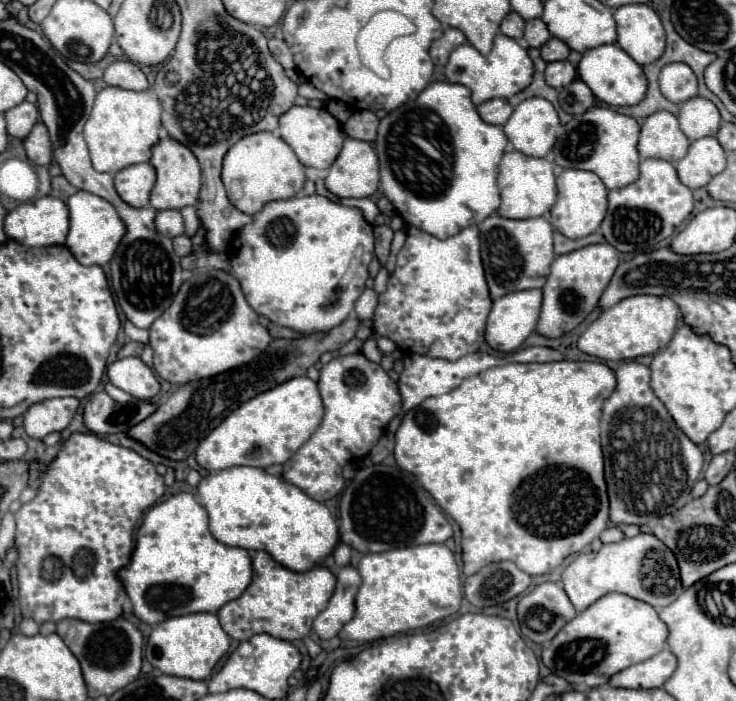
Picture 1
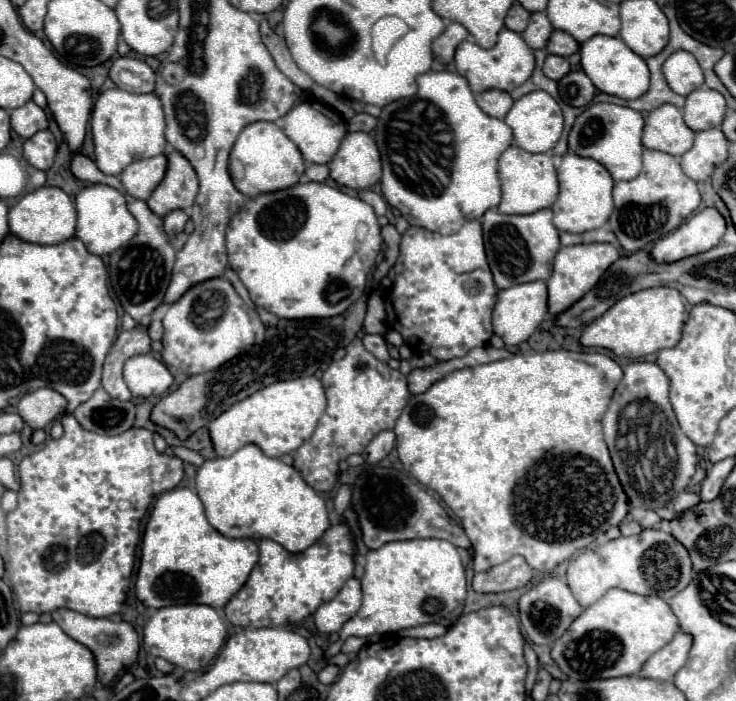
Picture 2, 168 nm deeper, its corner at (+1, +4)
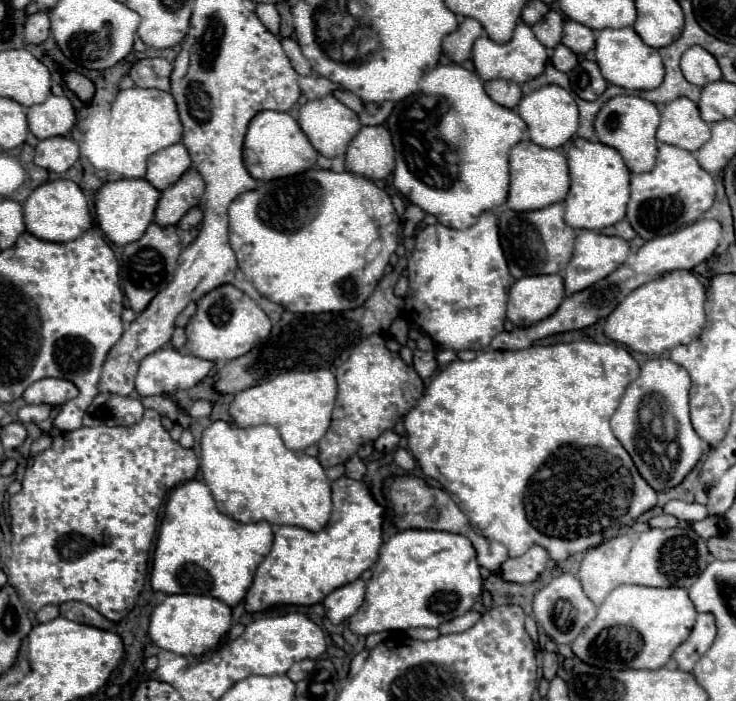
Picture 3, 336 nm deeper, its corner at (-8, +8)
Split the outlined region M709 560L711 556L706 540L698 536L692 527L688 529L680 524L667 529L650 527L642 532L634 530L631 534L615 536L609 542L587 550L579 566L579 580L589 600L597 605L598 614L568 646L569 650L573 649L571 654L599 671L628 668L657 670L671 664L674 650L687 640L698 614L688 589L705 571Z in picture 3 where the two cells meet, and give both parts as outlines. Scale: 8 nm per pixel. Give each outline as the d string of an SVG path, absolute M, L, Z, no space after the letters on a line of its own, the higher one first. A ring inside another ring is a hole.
M680 524L667 529L650 527L647 531L634 530L631 534L615 536L609 542L587 550L579 566L579 580L589 600L599 607L608 594L622 584L689 589L705 571L709 560L706 540L692 527L688 529Z
M622 584L608 594L595 619L568 648L573 649L573 656L599 671L657 670L671 664L674 650L691 634L697 614L686 588Z

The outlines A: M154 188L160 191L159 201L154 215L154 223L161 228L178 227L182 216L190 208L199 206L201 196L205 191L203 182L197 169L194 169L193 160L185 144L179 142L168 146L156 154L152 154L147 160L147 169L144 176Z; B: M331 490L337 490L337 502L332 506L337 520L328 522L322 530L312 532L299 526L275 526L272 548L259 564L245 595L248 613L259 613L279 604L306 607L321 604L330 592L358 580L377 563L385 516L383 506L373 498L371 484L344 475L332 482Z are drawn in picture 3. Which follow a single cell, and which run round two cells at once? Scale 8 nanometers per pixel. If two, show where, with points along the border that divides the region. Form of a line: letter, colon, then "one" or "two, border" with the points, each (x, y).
A: two, border (193, 169), (189, 169), (177, 181), (160, 191)
B: one

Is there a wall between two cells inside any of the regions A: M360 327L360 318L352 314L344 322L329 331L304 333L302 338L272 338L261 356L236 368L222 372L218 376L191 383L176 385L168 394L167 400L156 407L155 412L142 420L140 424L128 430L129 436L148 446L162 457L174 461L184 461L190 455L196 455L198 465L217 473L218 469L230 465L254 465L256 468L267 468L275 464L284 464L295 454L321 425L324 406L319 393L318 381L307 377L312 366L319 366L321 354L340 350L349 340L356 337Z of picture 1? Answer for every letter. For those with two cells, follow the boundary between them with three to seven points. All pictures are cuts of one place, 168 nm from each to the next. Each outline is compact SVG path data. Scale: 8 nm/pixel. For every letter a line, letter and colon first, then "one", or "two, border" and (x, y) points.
A: two, border (306, 375), (299, 375), (289, 379), (244, 402), (227, 415), (198, 444), (195, 453)

